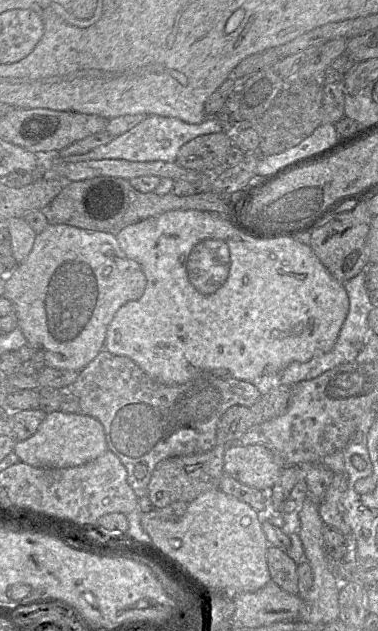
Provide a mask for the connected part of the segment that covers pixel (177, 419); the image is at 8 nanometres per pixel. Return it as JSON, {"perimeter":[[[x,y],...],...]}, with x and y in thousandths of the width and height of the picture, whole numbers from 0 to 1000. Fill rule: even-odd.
{"perimeter":[[[275,553],[209,588],[204,601],[177,620],[206,629],[214,655],[254,662],[270,672],[283,708],[333,742],[336,765],[365,789],[389,786],[389,772],[418,732],[558,713],[571,705],[574,670],[587,656],[622,642],[667,643],[690,628],[667,605],[614,597],[526,596],[487,609],[434,610],[392,596],[344,567],[299,563]],[[368,734],[389,739],[389,750],[376,759],[354,754],[354,740]]]}

